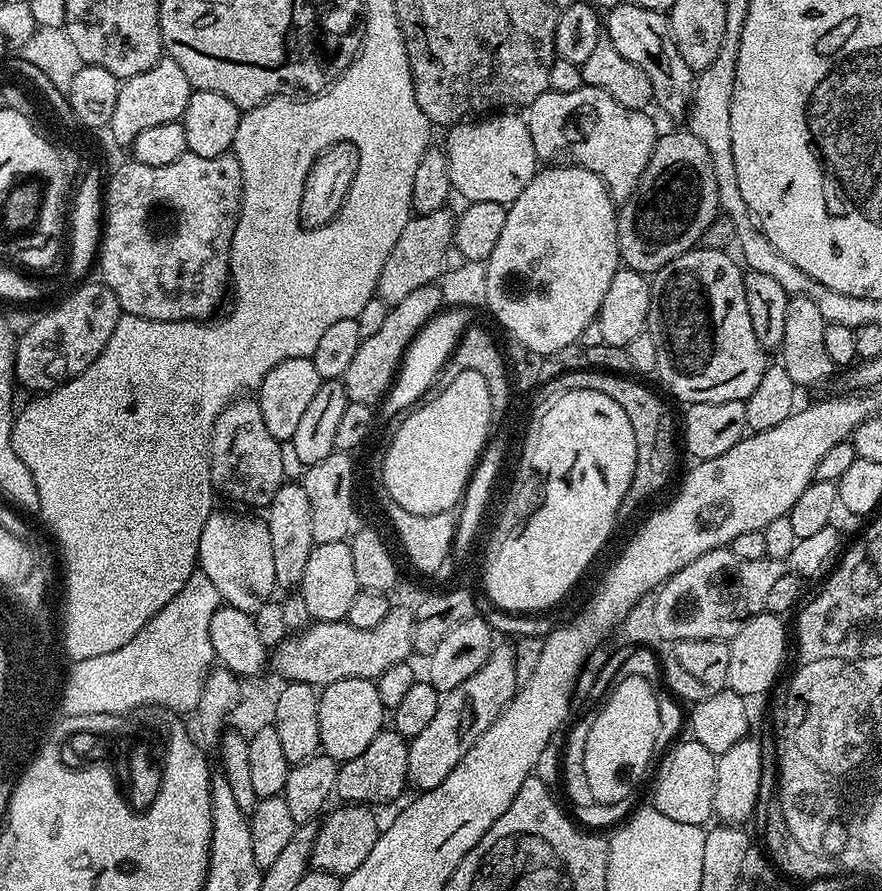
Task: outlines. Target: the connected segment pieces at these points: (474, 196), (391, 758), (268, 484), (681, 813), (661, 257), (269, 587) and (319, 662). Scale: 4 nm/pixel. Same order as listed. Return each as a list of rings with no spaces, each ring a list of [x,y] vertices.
[[[492,114],[487,118],[453,124],[447,132],[450,182],[457,197],[465,196],[468,202],[498,202],[507,206],[536,177],[536,151],[534,142],[530,142],[528,121],[523,115]]]
[[[381,730],[358,754],[358,758],[350,758],[340,764],[340,773],[336,779],[335,795],[349,804],[388,804],[403,794],[408,783],[408,746],[409,741],[395,730]]]
[[[237,398],[218,414],[212,427],[208,443],[208,461],[213,489],[236,504],[245,504],[245,509],[267,509],[269,502],[278,494],[280,487],[286,483],[282,470],[281,441],[266,430],[262,422],[262,410],[259,399],[244,400]]]
[[[685,738],[664,756],[660,769],[656,772],[656,785],[652,788],[651,807],[658,809],[666,818],[683,824],[707,825],[714,813],[714,778],[716,777],[716,757],[697,740]]]
[[[687,130],[663,133],[650,154],[650,162],[646,162],[634,199],[623,201],[616,214],[623,267],[645,274],[656,272],[678,254],[697,247],[719,212],[718,182],[714,182],[714,166],[706,146]]]
[[[215,511],[202,530],[199,539],[199,554],[197,556],[199,569],[210,578],[218,590],[220,598],[234,609],[242,610],[249,614],[255,614],[261,606],[269,603],[269,596],[275,593],[276,579],[274,578],[274,552],[271,549],[270,532],[267,523],[263,519],[252,518],[250,514],[228,514]]]
[[[396,606],[389,607],[386,618],[382,618],[382,622],[378,622],[378,626],[370,626],[369,628],[355,628],[353,624],[349,624],[347,619],[342,620],[317,620],[309,624],[303,631],[297,631],[295,634],[289,635],[285,640],[278,645],[271,653],[270,664],[276,667],[276,672],[280,676],[285,676],[285,681],[293,684],[310,684],[313,686],[327,686],[345,680],[346,678],[362,678],[363,680],[375,681],[376,677],[382,675],[386,670],[390,670],[390,666],[395,664],[403,664],[409,659],[408,655],[413,655],[414,649],[412,647],[412,621],[414,619],[414,612],[409,608],[396,608]]]

